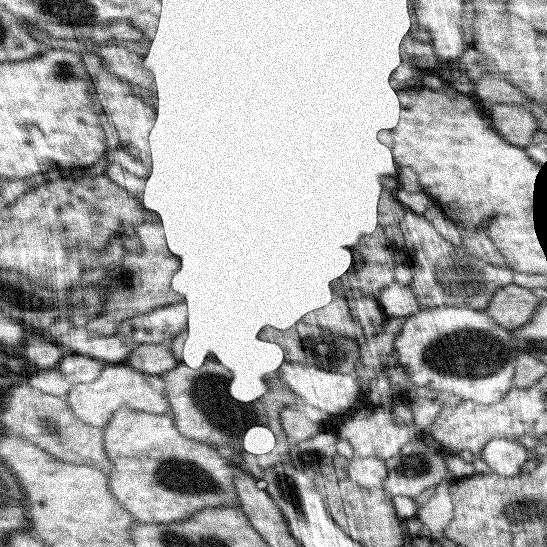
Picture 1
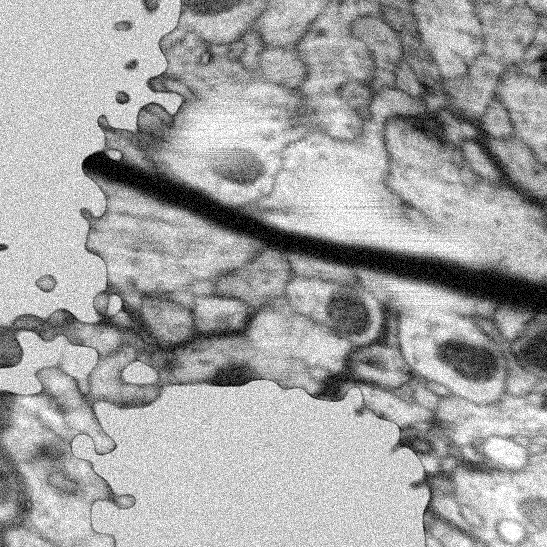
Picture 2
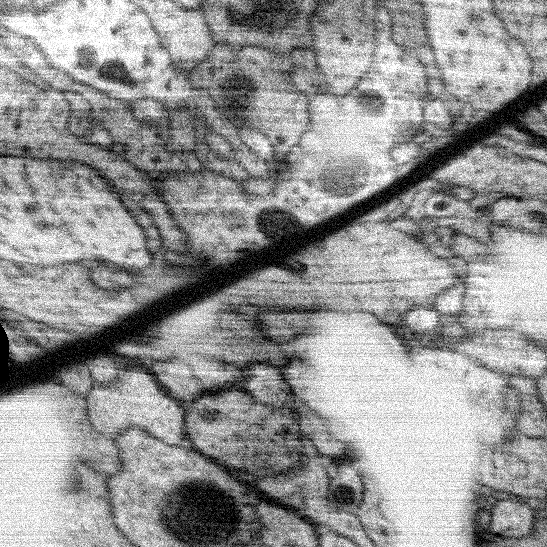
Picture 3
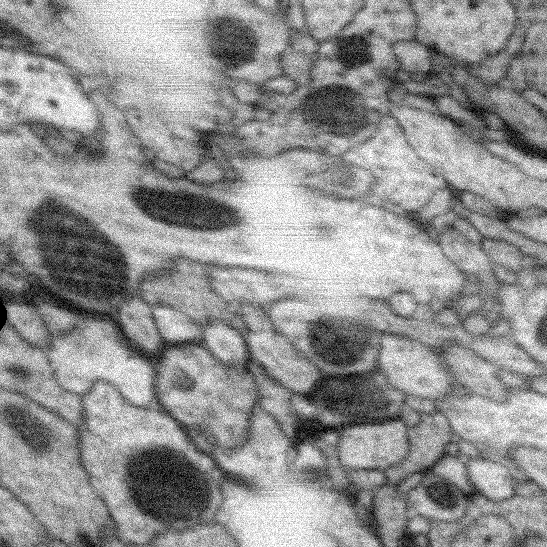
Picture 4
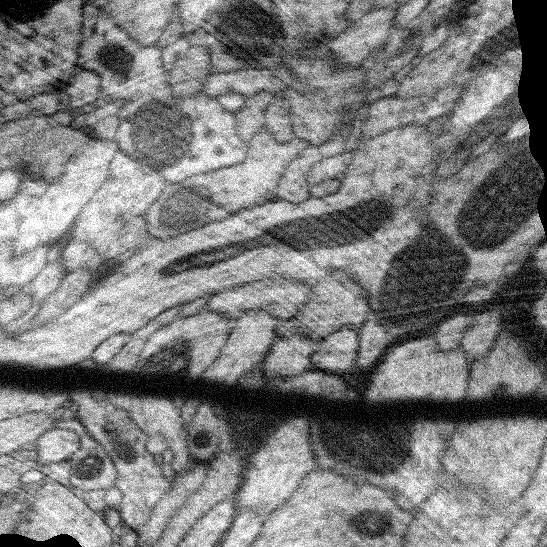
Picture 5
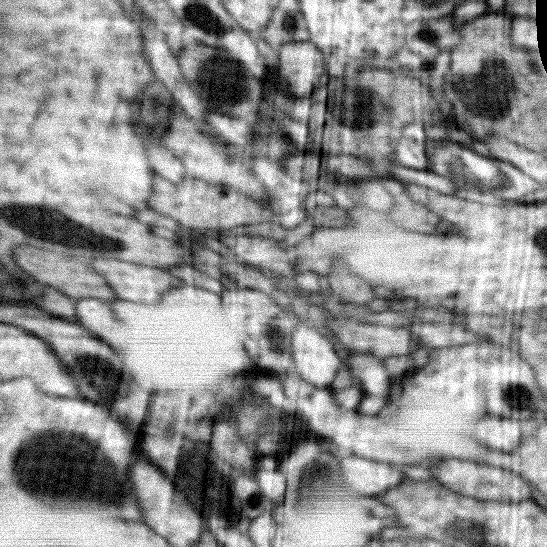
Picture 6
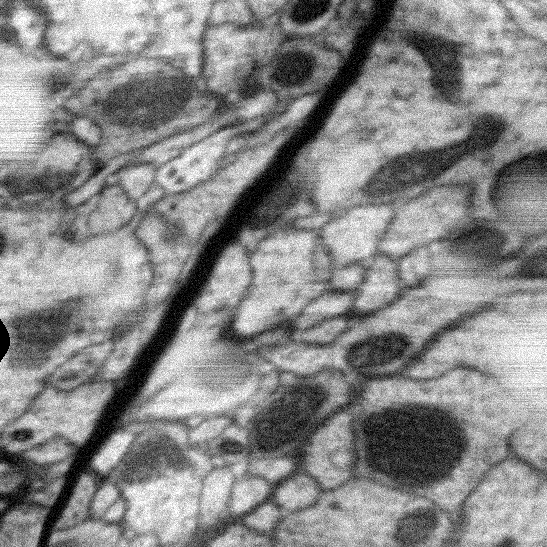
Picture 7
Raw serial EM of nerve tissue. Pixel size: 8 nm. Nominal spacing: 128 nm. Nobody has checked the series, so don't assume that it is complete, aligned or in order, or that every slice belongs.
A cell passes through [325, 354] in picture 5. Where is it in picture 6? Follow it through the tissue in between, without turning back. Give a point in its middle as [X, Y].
[96, 316]

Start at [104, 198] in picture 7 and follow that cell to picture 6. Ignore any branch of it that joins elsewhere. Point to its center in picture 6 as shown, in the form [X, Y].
[419, 219]

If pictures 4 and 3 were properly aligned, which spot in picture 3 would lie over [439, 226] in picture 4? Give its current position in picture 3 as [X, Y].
[433, 225]

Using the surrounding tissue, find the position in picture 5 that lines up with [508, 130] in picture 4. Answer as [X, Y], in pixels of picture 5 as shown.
[1, 177]

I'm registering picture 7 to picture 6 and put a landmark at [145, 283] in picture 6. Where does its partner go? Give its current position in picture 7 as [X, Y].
[323, 247]

